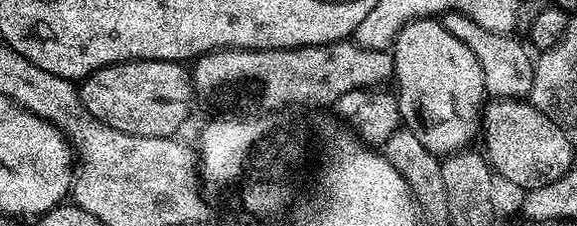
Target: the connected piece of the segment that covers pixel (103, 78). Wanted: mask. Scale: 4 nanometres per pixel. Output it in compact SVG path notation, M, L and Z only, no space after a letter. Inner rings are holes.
M129 60L101 68L81 81L78 97L99 124L137 136L173 137L196 101L187 65L172 60Z

